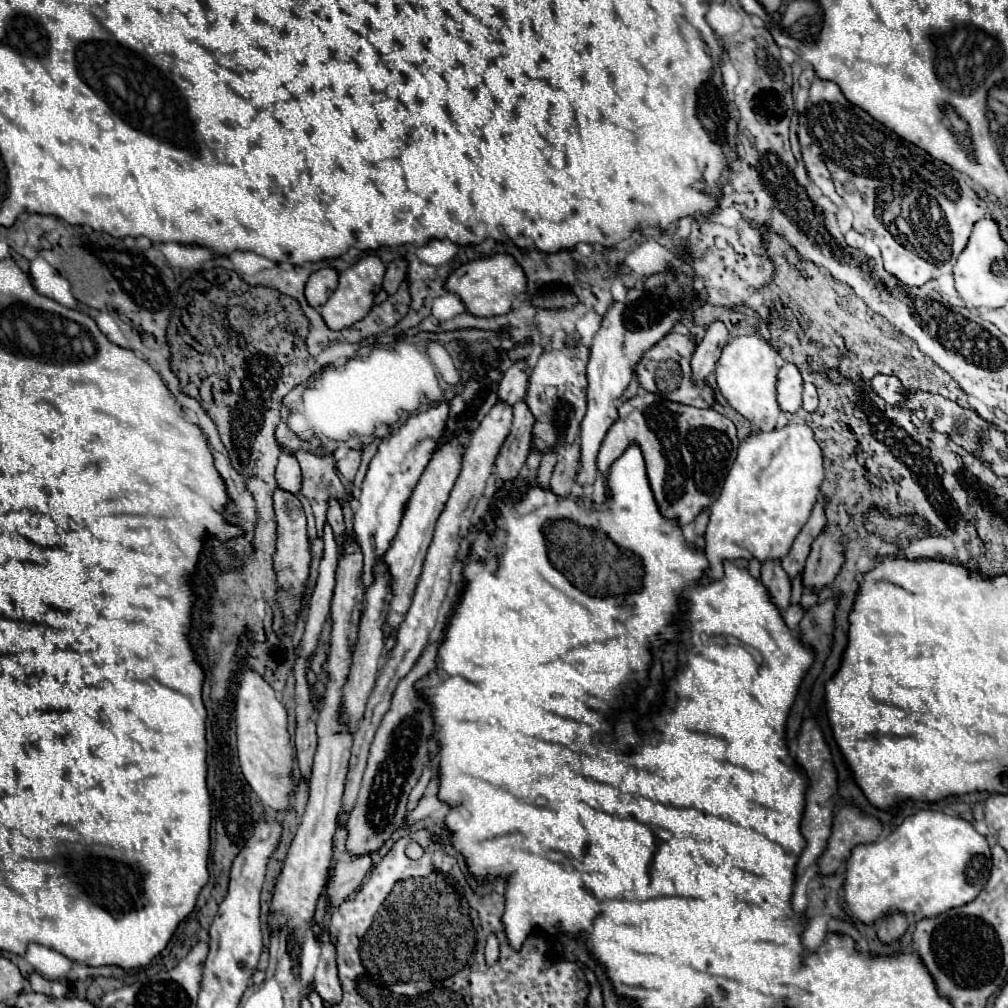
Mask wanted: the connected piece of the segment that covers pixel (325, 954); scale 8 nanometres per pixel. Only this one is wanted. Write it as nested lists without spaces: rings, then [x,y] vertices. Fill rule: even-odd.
[[[325,941],[321,945],[321,959],[319,959],[319,965],[315,969],[313,979],[315,979],[313,989],[319,993],[319,997],[325,1003],[337,1005],[341,1001],[341,985],[339,985],[339,977],[337,977],[337,963],[335,963],[333,945],[329,941]]]

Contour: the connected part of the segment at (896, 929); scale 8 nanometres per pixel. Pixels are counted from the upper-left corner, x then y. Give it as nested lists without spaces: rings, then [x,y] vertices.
[[[887,915],[885,919],[879,921],[877,925],[877,935],[881,939],[881,943],[893,943],[893,941],[899,941],[907,931],[907,919],[905,915]]]

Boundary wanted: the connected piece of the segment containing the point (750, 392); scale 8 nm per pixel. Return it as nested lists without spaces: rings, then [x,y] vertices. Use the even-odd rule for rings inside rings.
[[[739,335],[731,339],[731,343],[723,349],[715,365],[717,387],[725,397],[725,401],[761,431],[773,431],[777,425],[777,417],[781,413],[775,401],[775,379],[777,379],[775,355],[777,353],[771,349],[771,345],[761,337]]]

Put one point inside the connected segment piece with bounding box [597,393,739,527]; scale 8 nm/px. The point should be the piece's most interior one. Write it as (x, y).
(687, 451)

